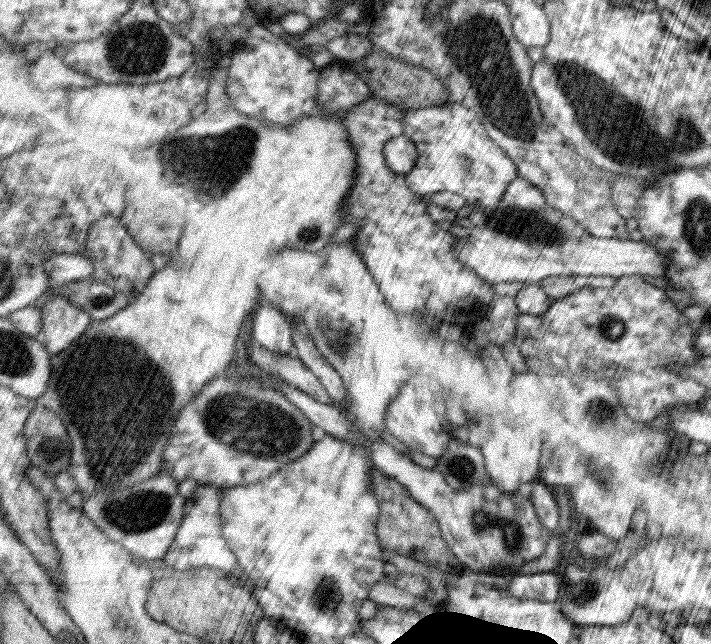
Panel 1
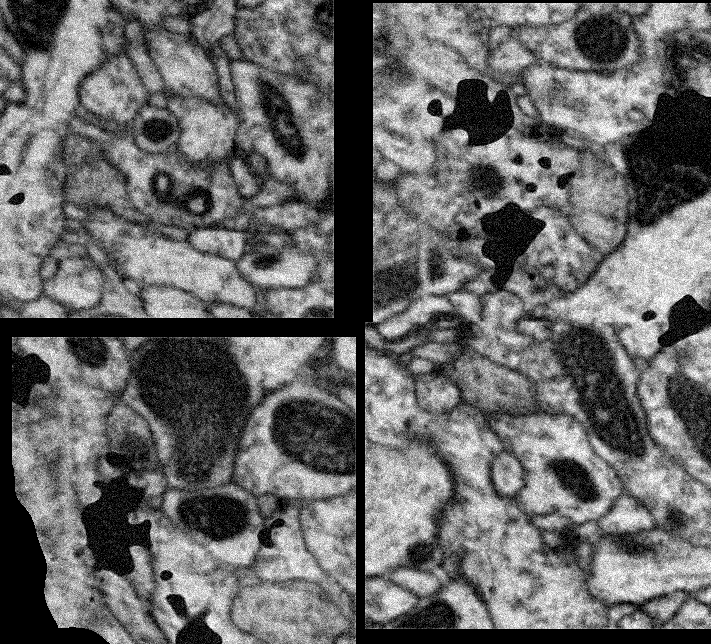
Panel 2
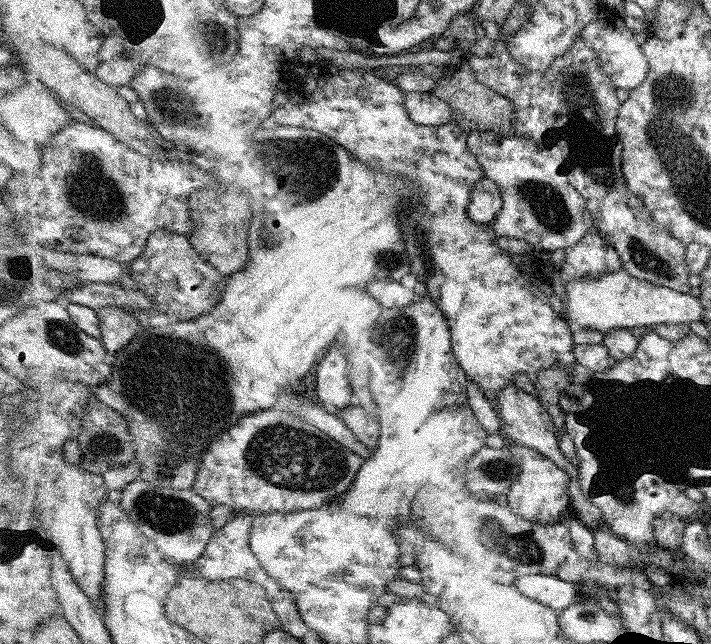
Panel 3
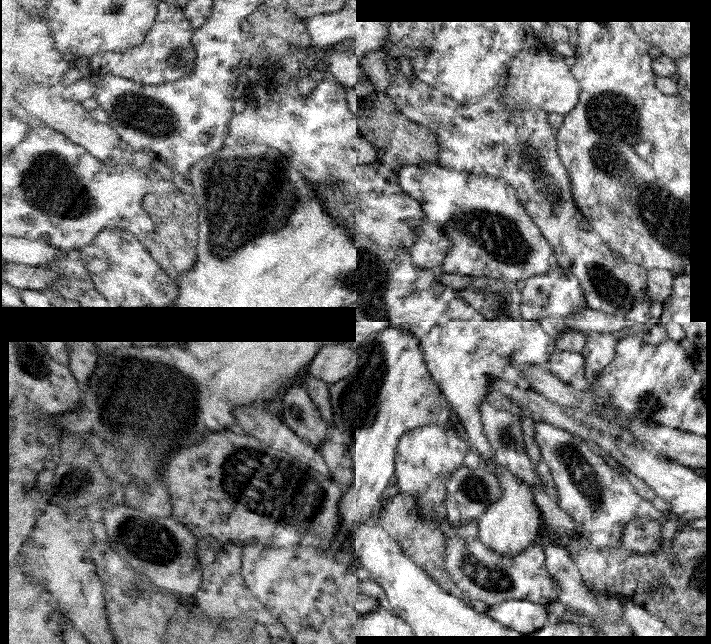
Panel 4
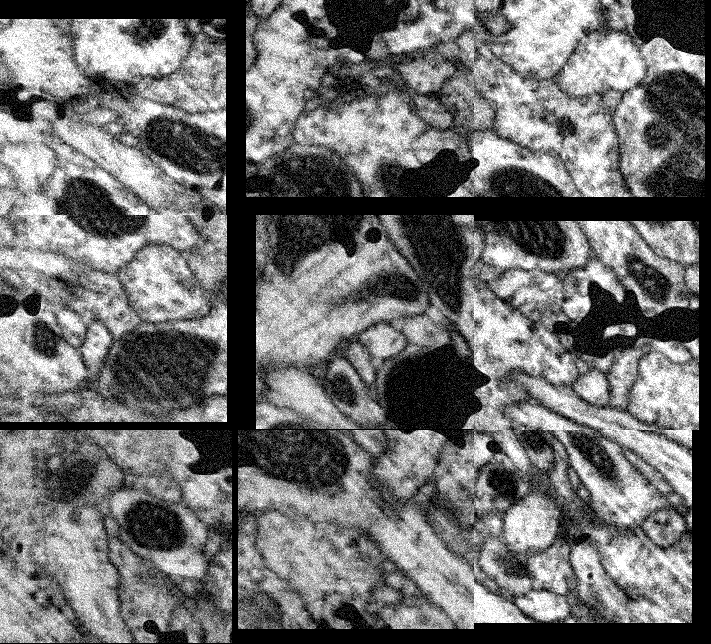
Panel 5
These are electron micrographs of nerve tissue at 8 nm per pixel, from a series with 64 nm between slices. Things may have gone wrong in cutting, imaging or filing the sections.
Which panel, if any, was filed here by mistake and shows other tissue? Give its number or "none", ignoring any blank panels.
none

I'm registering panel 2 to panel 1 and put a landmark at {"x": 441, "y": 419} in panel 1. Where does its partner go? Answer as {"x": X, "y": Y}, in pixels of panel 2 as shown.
{"x": 136, "y": 89}

